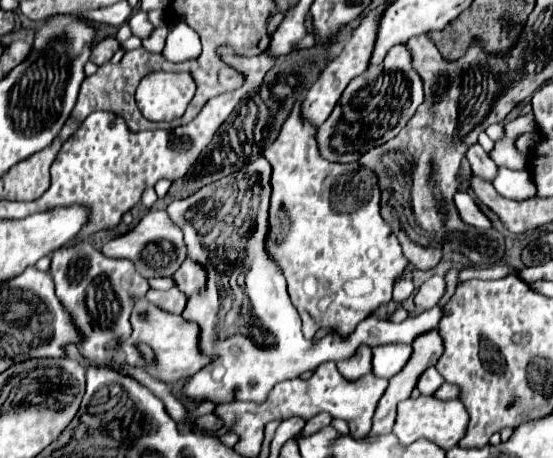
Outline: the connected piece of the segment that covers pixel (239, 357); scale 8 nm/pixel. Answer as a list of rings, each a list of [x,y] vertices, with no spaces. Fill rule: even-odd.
[[[261,179],[259,191],[253,193],[251,205],[259,205],[257,213],[251,219],[251,227],[247,231],[247,243],[245,253],[250,259],[251,265],[245,279],[245,293],[251,303],[251,311],[259,321],[261,333],[235,333],[229,337],[223,337],[219,333],[219,311],[221,311],[220,276],[227,269],[225,261],[211,258],[211,247],[201,241],[201,225],[191,225],[183,229],[185,243],[189,249],[189,255],[203,263],[209,271],[209,283],[207,291],[201,295],[191,295],[187,301],[187,307],[183,311],[185,321],[193,321],[199,325],[199,351],[207,357],[211,357],[211,363],[207,363],[203,369],[199,369],[181,389],[181,397],[193,399],[193,401],[213,401],[213,403],[225,403],[225,401],[253,401],[263,403],[271,389],[285,381],[295,379],[301,373],[309,369],[317,369],[325,361],[341,361],[355,353],[357,347],[379,347],[379,345],[391,345],[391,343],[413,343],[417,335],[421,335],[427,329],[433,329],[439,325],[441,317],[445,315],[445,307],[433,307],[427,309],[415,317],[407,317],[403,323],[391,323],[391,321],[375,321],[375,317],[367,317],[357,325],[357,329],[345,337],[341,335],[325,335],[323,339],[311,339],[307,341],[301,333],[301,319],[297,315],[297,309],[291,305],[287,295],[285,277],[279,273],[279,267],[267,257],[263,249],[263,241],[267,237],[267,209],[269,209],[269,195],[271,187],[267,179]]]

